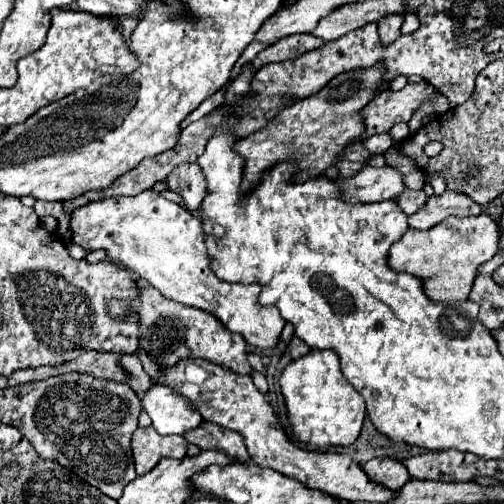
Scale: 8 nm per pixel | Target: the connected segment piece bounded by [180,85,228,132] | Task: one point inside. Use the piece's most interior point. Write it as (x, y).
(217, 99)

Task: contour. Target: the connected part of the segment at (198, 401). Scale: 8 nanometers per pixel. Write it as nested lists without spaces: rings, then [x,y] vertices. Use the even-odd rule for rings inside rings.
[[[190,359],[180,361],[176,367],[160,369],[164,385],[174,387],[180,395],[190,399],[194,407],[200,411],[204,421],[218,423],[220,427],[232,429],[244,437],[244,445],[252,457],[252,461],[260,467],[270,467],[286,477],[298,479],[302,485],[310,489],[324,491],[340,501],[374,501],[374,503],[388,503],[392,497],[396,497],[396,491],[386,489],[380,483],[374,483],[368,479],[364,469],[354,463],[348,455],[338,453],[320,453],[320,451],[304,451],[296,447],[284,433],[282,425],[278,423],[272,405],[266,401],[266,397],[256,389],[250,375],[236,375],[226,367],[218,367],[206,361],[196,361],[198,367],[206,371],[206,379],[202,383],[190,383],[186,381],[186,365]]]

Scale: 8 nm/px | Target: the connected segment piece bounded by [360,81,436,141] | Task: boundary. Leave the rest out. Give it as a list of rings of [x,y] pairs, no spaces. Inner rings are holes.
[[[408,83],[400,91],[386,89],[378,93],[366,107],[362,107],[360,115],[364,119],[364,135],[360,141],[376,135],[376,133],[386,133],[394,123],[408,123],[412,113],[434,93],[436,89],[426,83]]]

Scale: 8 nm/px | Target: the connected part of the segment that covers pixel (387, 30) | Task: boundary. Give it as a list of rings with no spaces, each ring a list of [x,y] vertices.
[[[388,15],[388,19],[380,19],[378,33],[380,33],[380,41],[384,45],[388,45],[400,37],[402,21],[404,21],[404,15]]]

